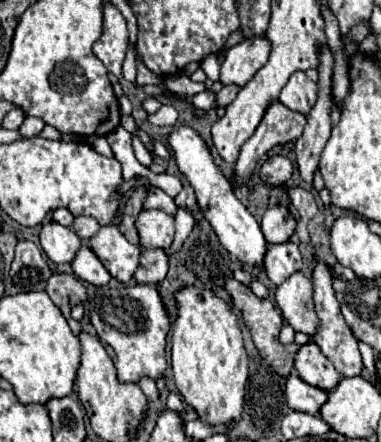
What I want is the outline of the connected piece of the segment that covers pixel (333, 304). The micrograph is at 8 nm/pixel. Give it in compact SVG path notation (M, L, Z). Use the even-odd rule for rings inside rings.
M317 260L315 268L313 268L313 286L315 286L315 294L313 294L313 300L315 300L315 312L317 312L317 318L319 318L319 328L317 328L315 336L313 336L313 342L321 348L321 352L335 364L335 368L337 368L345 378L359 376L361 370L363 370L359 346L357 346L357 340L353 338L349 326L345 324L343 316L341 316L339 302L337 302L337 298L335 298L333 286L331 286L329 266L327 266L325 262L321 262L321 260Z

